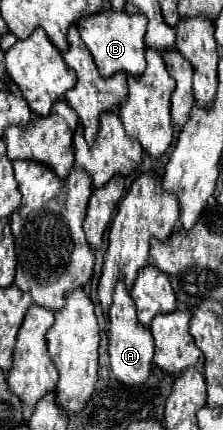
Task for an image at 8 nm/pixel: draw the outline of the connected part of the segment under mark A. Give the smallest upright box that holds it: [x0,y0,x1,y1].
[108,276,154,384]

